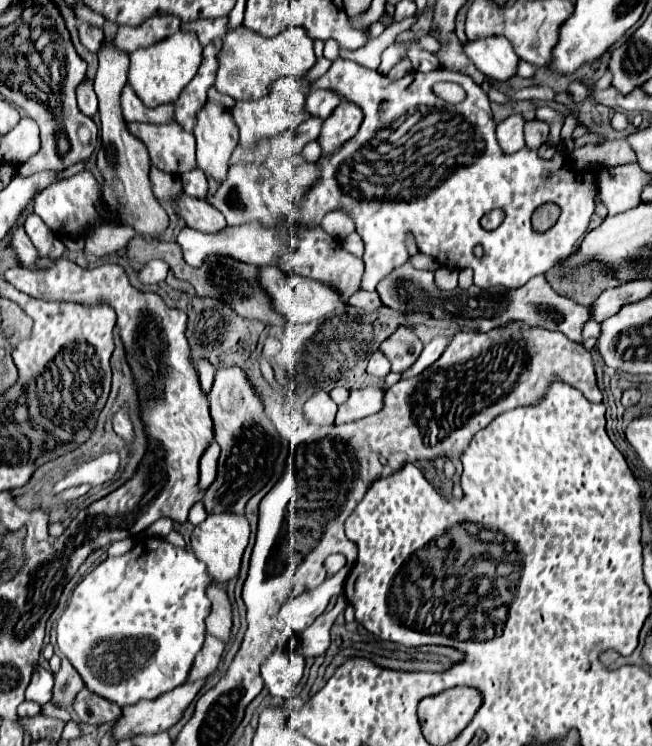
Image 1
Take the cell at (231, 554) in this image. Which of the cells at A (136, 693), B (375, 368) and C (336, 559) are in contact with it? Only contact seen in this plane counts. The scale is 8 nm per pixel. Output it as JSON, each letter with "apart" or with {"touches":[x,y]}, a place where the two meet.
{"A":{"touches":[204,564]},"B":"apart","C":"apart"}

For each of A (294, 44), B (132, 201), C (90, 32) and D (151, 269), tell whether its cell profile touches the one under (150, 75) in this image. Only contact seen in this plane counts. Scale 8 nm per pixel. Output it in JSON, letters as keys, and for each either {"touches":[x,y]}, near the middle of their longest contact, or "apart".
{"A":{"touches":[196,36]},"B":{"touches":[127,69]},"C":"apart","D":"apart"}

